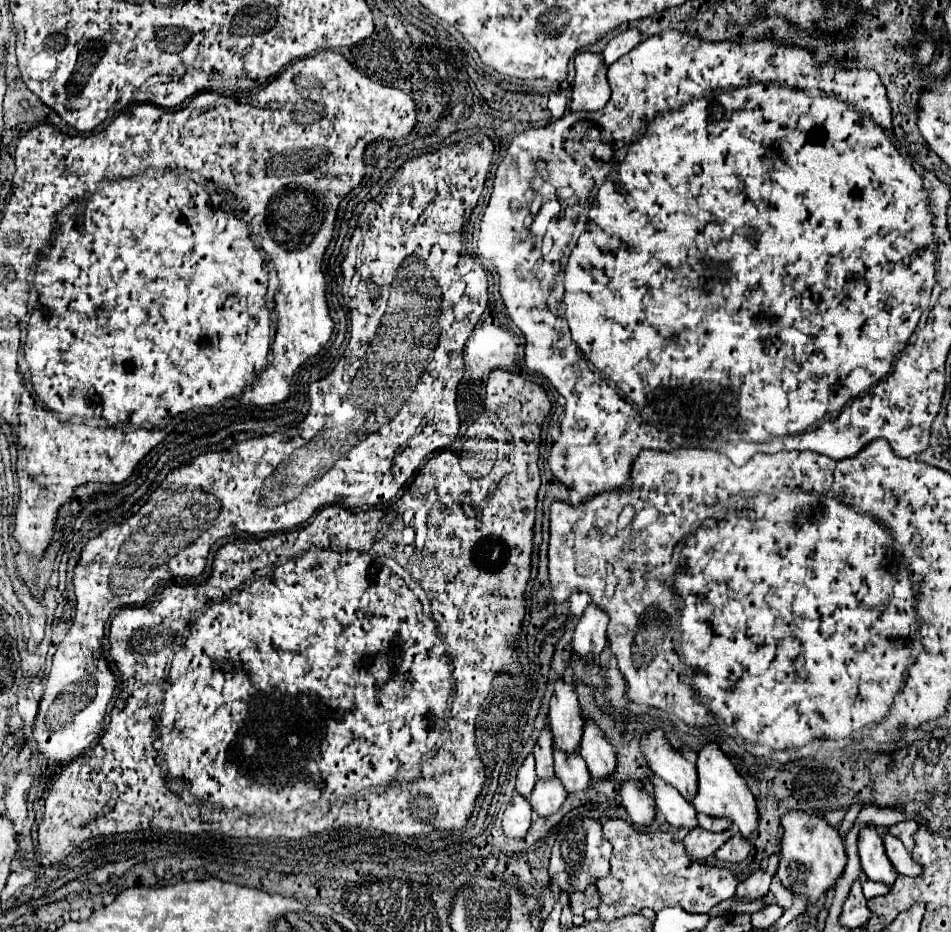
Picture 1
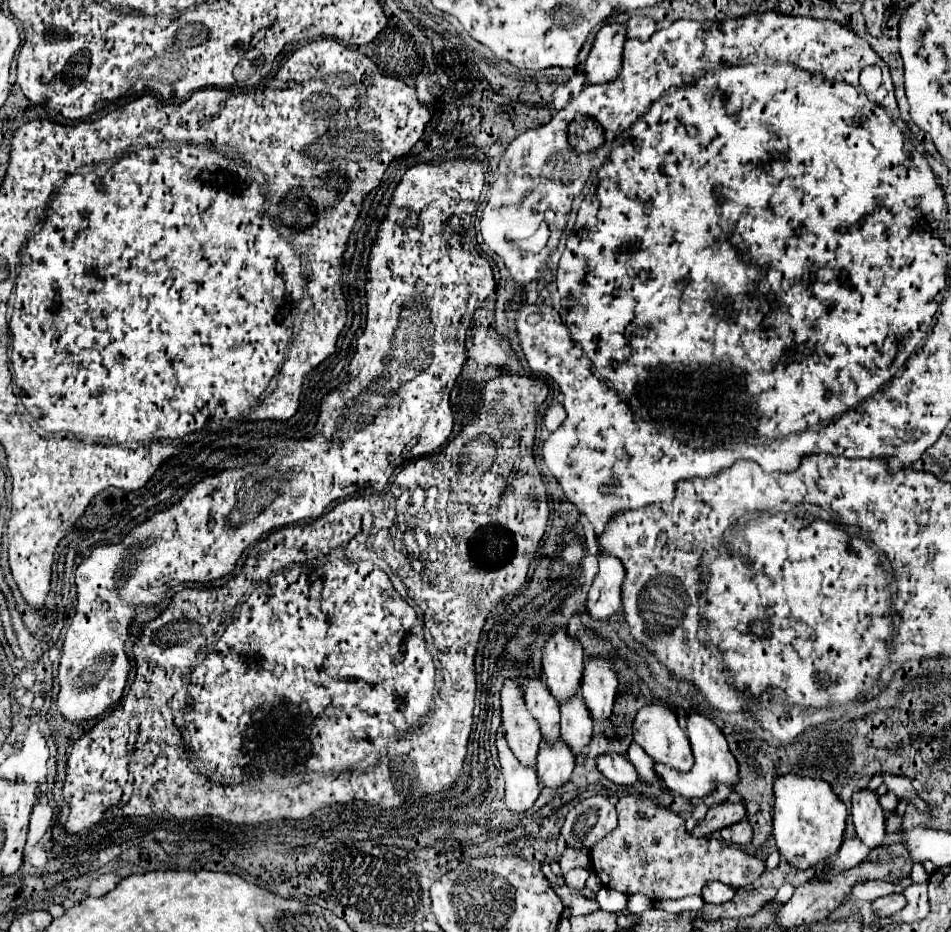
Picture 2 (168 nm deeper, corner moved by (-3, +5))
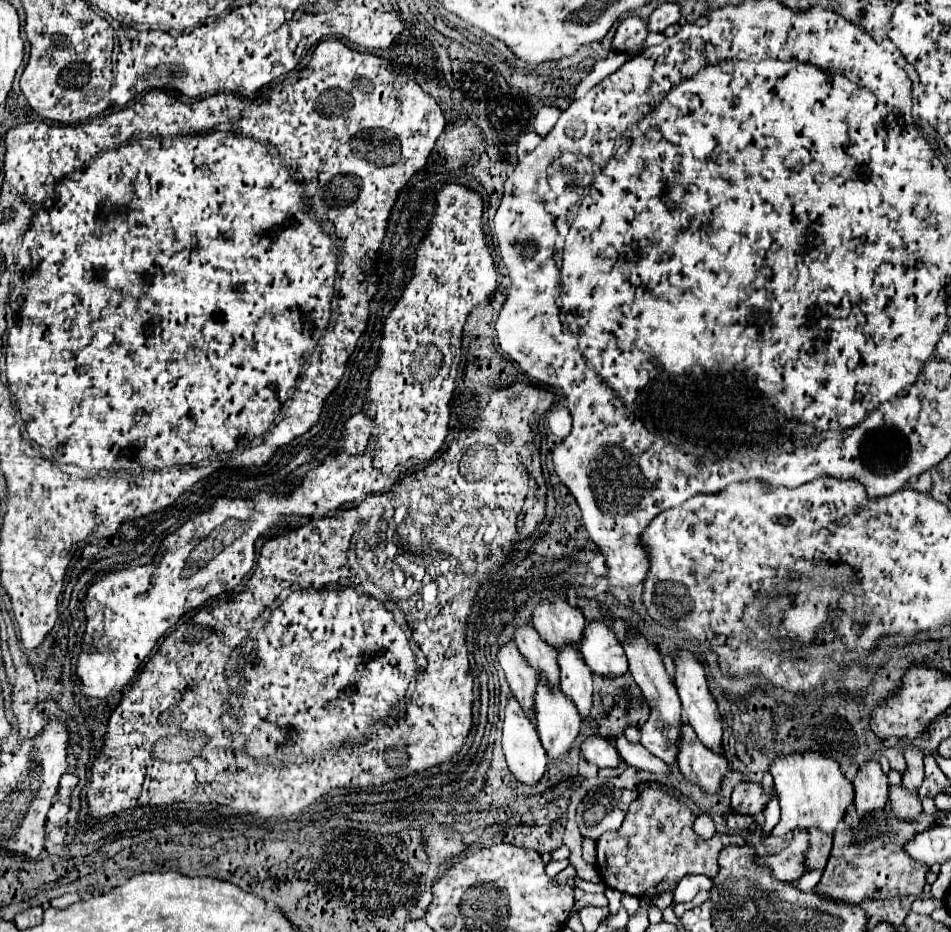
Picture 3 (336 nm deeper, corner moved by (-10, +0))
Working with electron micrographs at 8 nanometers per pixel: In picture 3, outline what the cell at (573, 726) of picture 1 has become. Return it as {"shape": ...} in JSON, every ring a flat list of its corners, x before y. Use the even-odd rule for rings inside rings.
{"shape":[[554,598,552,602,538,604,532,622,540,638,554,650,562,650,564,646,580,648,586,622,580,608,572,608,566,600]]}

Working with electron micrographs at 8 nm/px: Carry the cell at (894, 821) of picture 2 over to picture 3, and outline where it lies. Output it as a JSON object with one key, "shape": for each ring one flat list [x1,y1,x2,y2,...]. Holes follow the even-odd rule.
{"shape":[[904,786,890,788,890,806,892,806,894,814,904,822,914,822,914,818,918,814,922,814,922,806,916,796,916,790,910,792]]}

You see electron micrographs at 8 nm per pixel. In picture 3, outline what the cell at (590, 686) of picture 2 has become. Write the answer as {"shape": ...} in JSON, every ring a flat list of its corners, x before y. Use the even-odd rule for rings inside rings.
{"shape":[[592,622,584,630,580,652,594,676,612,678,628,672,628,660,622,644,616,640,610,626,602,622]]}

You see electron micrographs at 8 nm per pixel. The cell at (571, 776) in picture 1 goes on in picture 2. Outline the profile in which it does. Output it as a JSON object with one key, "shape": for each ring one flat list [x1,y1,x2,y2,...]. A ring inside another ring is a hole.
{"shape":[[571,697,561,703,561,737,579,755,591,741,593,719,583,705,583,697]]}

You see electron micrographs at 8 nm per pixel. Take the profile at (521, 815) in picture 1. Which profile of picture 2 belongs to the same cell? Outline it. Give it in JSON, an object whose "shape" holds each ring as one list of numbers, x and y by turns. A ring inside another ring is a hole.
{"shape":[[501,727,495,737,495,747,503,769,507,807,513,813,525,813,533,807,535,799,539,797,539,781,537,781,535,767,525,767,519,763,519,759,511,753,511,747,507,745,507,739]]}

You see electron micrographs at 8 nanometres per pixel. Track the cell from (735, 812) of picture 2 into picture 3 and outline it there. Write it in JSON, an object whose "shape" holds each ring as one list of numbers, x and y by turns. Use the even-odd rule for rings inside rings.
{"shape":[[744,782,738,784,732,792,732,802,730,802,730,810,734,814,748,814,754,816,758,812,762,812,768,804,768,796,762,790,762,784,754,784,754,782]]}

